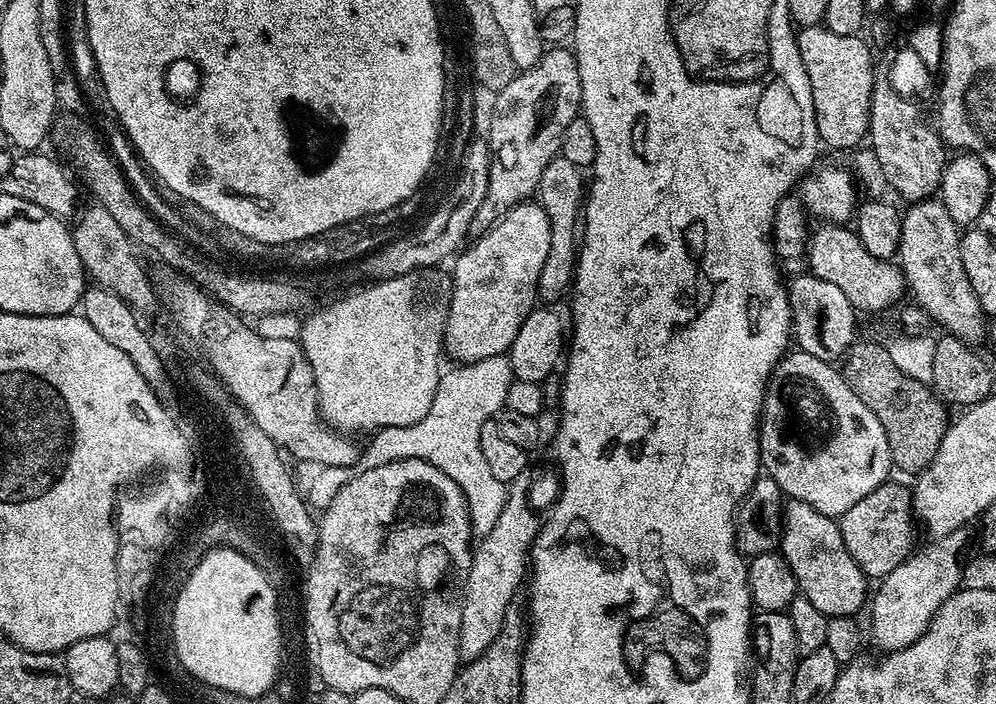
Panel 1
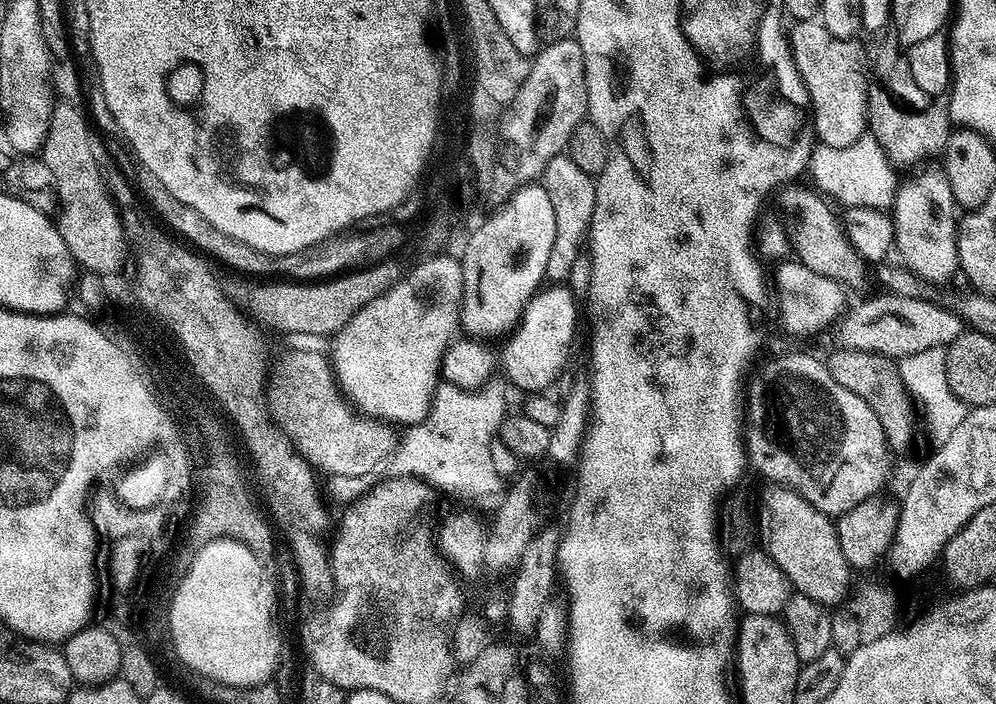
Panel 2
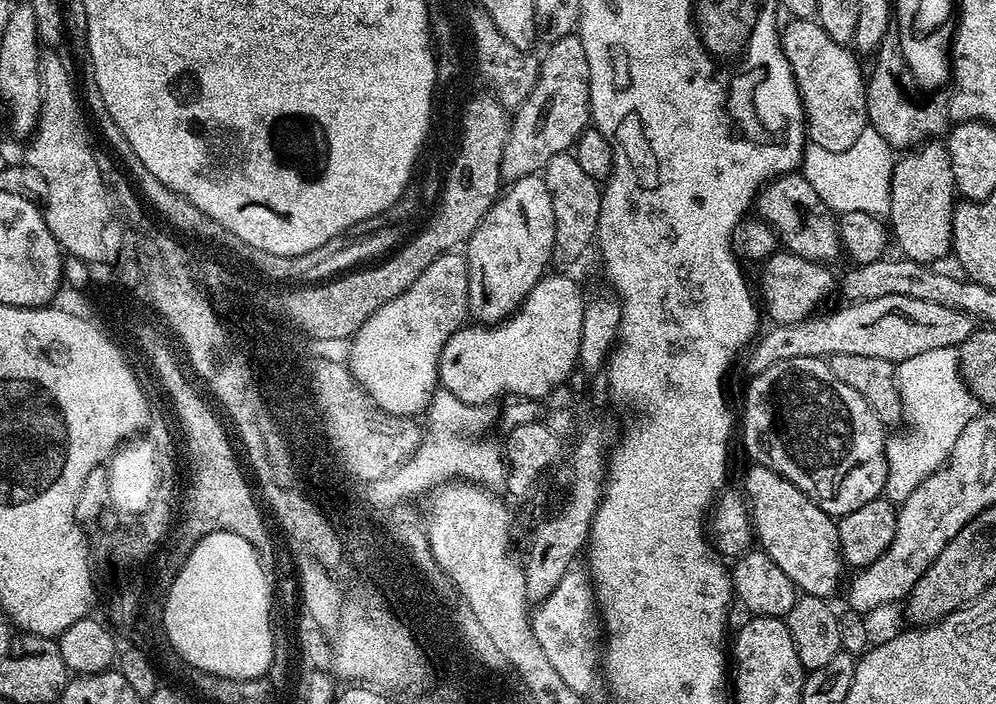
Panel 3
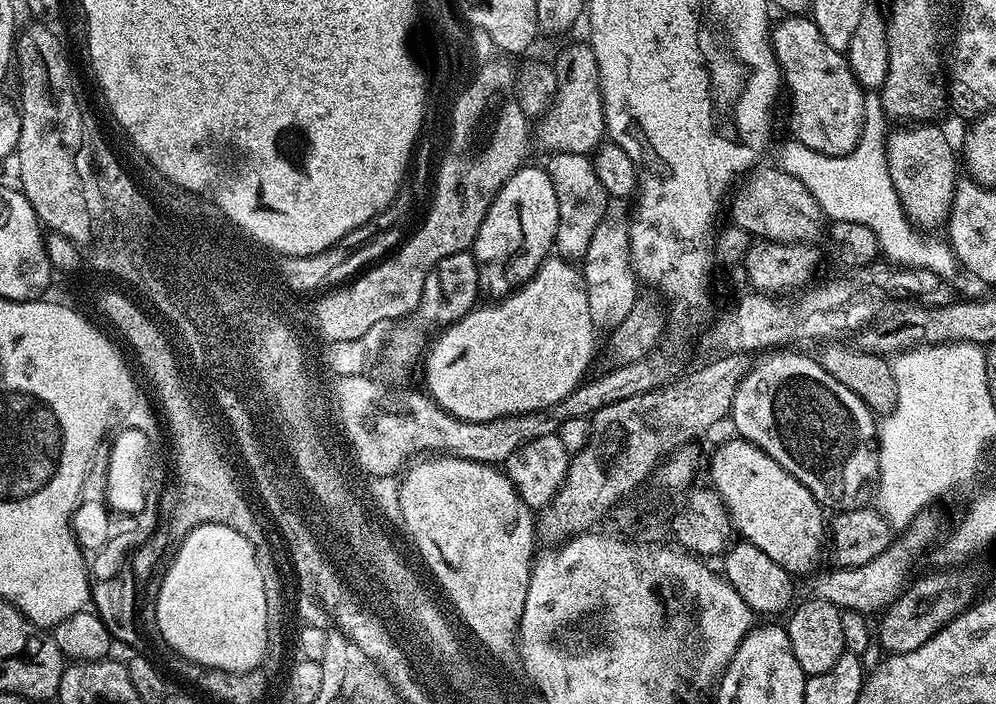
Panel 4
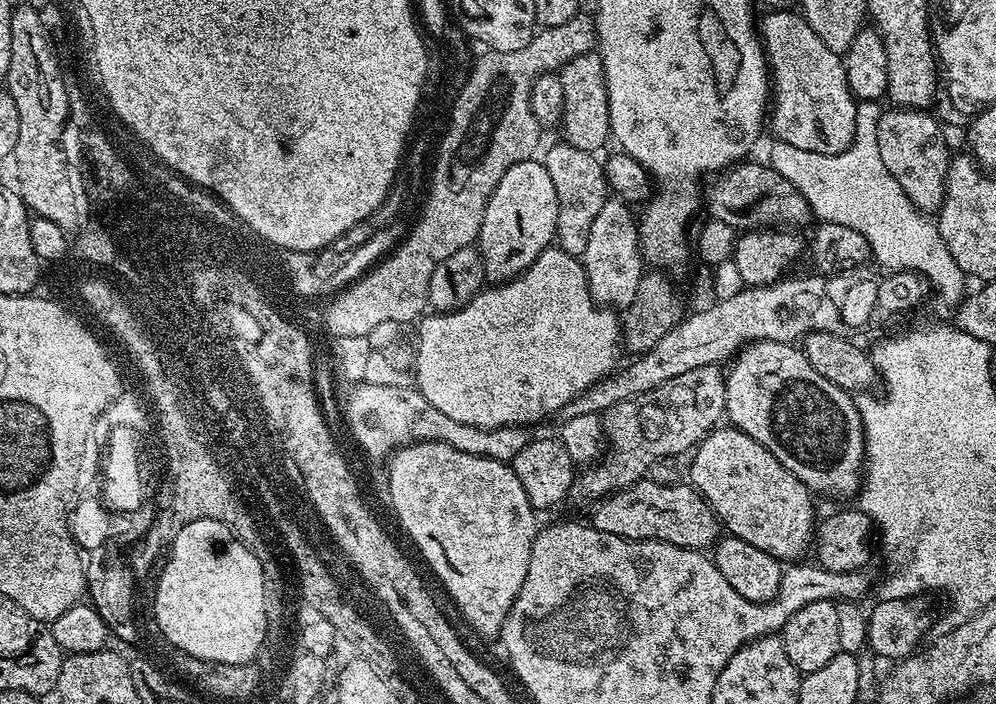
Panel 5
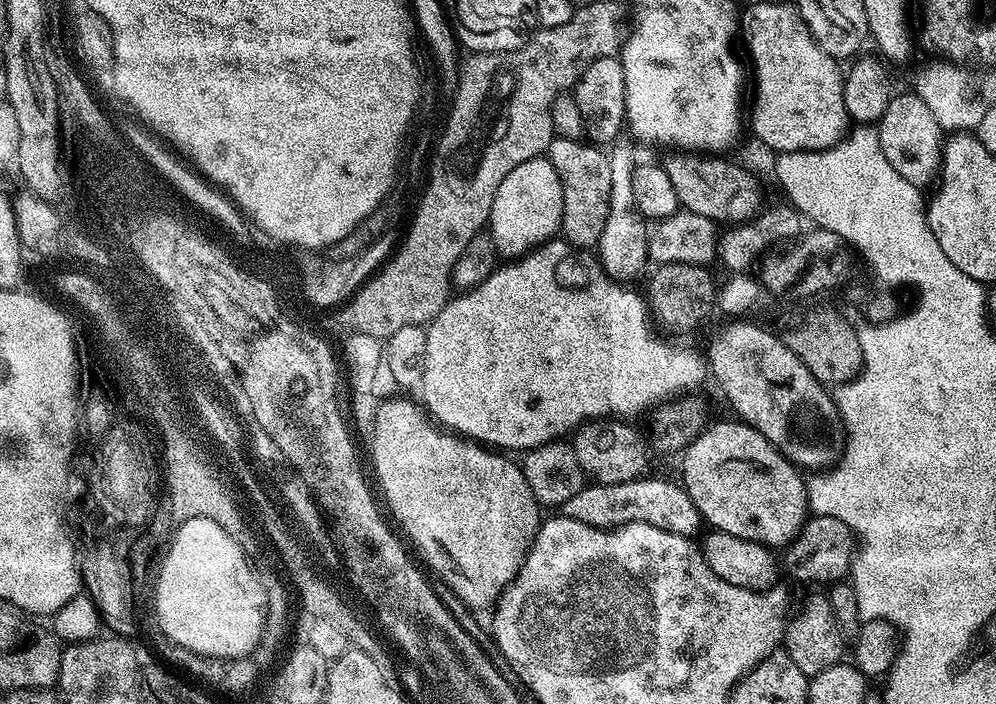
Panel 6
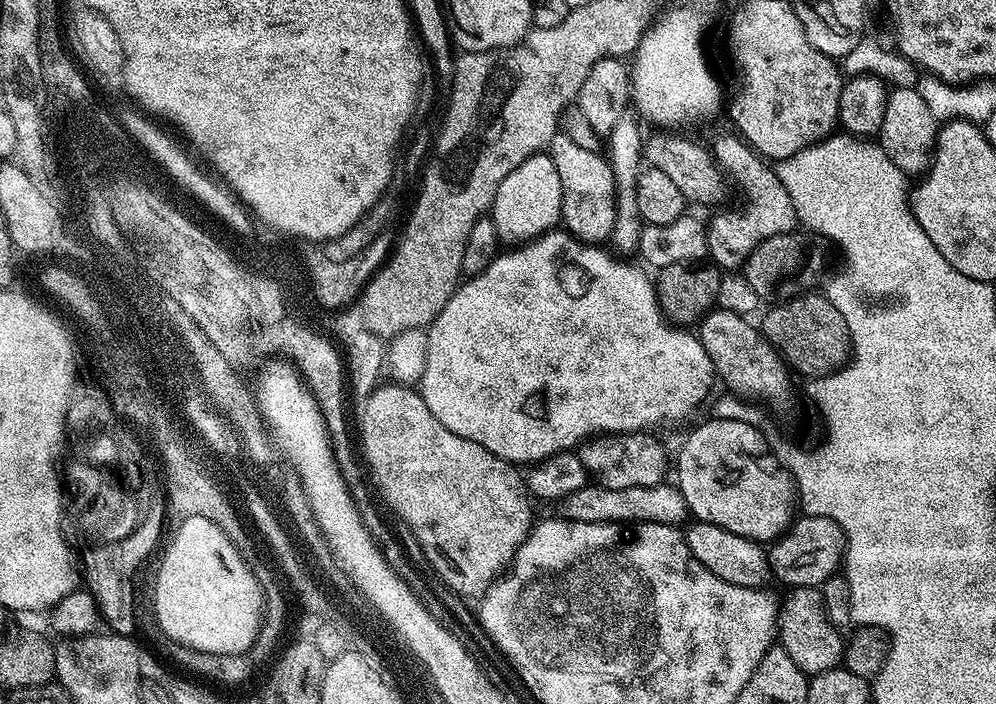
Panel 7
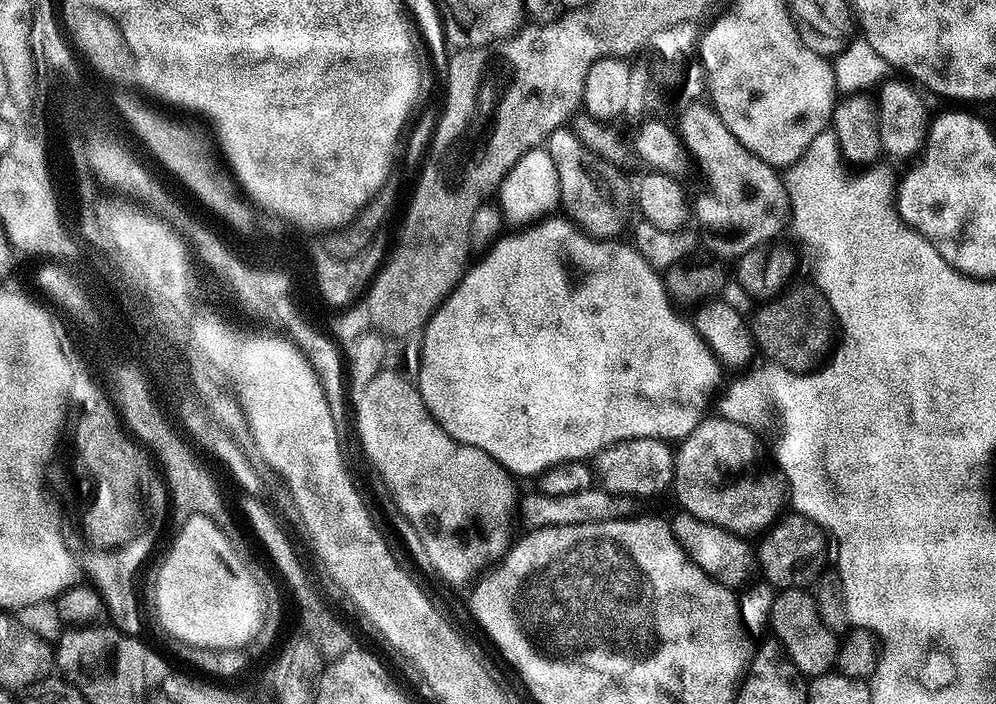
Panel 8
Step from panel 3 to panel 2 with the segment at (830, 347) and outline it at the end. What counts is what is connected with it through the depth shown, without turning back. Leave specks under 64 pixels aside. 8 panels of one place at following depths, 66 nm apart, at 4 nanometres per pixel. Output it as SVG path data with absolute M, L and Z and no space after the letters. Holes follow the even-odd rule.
M891 294L884 296L872 296L869 300L861 302L857 308L849 307L846 315L839 321L841 348L853 348L854 350L866 350L867 352L877 352L883 356L893 358L903 358L910 354L920 354L922 350L931 348L947 349L954 338L962 330L962 321L951 307L943 308L940 304L935 304L932 298L902 298Z

